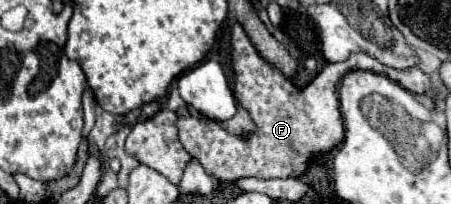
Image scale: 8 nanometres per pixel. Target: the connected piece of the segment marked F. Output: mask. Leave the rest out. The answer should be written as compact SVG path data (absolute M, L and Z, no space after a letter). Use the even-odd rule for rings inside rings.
M239 23L233 25L231 45L235 71L235 99L251 115L255 131L249 135L231 135L217 121L205 117L181 117L177 123L179 141L183 143L187 153L191 157L197 157L205 171L219 181L237 181L243 177L299 177L301 171L307 169L309 157L313 153L325 153L337 147L345 137L343 119L339 111L337 83L347 75L347 71L361 69L385 75L411 93L429 93L433 89L429 77L421 69L397 71L381 65L367 53L353 53L343 63L325 65L325 69L303 91L299 91L275 65L267 63L257 53Z

